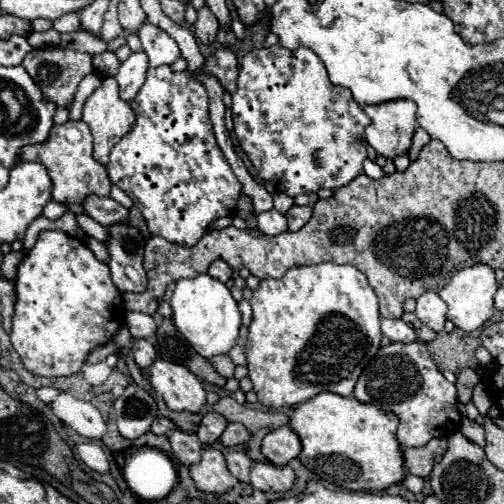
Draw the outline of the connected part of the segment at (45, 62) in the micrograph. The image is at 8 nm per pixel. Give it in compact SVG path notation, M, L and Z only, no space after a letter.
M44 48L44 50L32 50L22 66L32 76L32 80L42 88L44 96L50 98L58 106L70 106L76 94L76 88L80 80L92 72L92 54L70 50L70 48Z

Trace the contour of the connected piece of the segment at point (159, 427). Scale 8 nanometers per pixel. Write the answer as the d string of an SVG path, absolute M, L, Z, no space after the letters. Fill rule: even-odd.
M158 416L158 418L152 422L152 432L154 432L154 434L164 434L164 432L168 432L168 430L172 430L172 428L176 428L176 424L174 424L172 420L168 420L168 418L162 418L162 416Z

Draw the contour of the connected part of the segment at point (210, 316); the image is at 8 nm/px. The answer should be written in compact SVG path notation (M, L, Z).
M200 274L196 278L184 278L184 280L178 280L176 282L176 288L174 288L174 294L170 298L170 306L172 306L172 320L176 324L176 328L180 330L180 334L190 342L190 346L204 358L212 358L216 354L226 354L232 344L236 342L238 338L238 330L242 326L242 316L240 316L240 310L238 310L238 302L232 298L228 286L208 274Z

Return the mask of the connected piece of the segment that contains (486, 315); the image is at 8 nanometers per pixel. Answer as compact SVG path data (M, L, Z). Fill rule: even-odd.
M474 264L468 268L458 270L452 280L438 292L440 298L448 304L448 314L446 318L454 322L456 328L464 332L472 332L484 326L494 316L494 294L498 292L498 282L494 276L494 270L488 268L488 264Z

